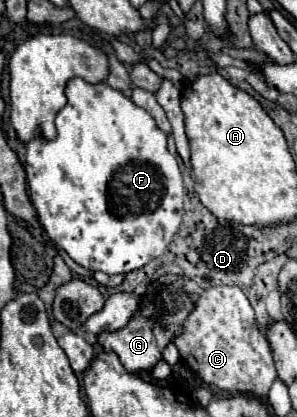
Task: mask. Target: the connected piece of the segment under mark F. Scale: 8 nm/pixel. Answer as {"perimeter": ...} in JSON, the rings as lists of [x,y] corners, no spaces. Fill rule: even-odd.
{"perimeter":[[[70,79],[70,83],[66,85],[66,97],[68,97],[66,107],[62,107],[56,113],[56,119],[54,119],[58,135],[54,139],[34,137],[34,139],[30,139],[26,143],[26,163],[24,163],[24,169],[26,169],[26,175],[28,175],[30,197],[32,197],[32,203],[34,203],[36,211],[38,211],[40,223],[46,229],[48,237],[60,249],[64,249],[82,267],[92,269],[92,271],[104,271],[108,275],[112,275],[112,273],[122,273],[124,275],[124,273],[136,271],[136,269],[148,265],[152,259],[160,257],[166,251],[168,243],[172,241],[174,233],[180,227],[180,221],[182,221],[182,201],[184,201],[184,183],[182,183],[182,175],[180,175],[176,157],[168,153],[168,149],[166,149],[166,133],[156,127],[152,115],[148,111],[144,111],[142,107],[134,105],[130,97],[126,97],[122,91],[112,89],[104,81],[102,83],[86,83],[84,79]]]}

